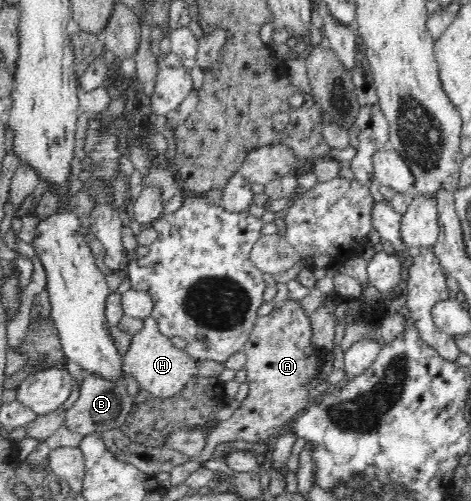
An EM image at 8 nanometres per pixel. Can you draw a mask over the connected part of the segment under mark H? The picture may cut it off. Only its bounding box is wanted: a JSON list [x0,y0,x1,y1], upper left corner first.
[123,316,196,397]

